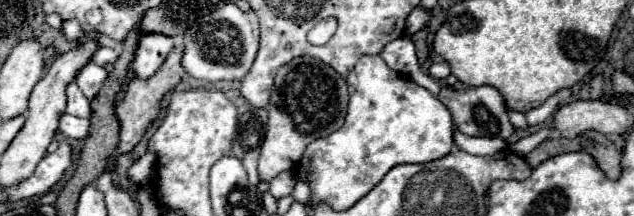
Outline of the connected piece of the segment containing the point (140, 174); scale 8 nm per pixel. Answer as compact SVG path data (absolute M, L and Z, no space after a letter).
M145 152L131 168L129 168L129 178L143 186L147 182L147 176L155 170L155 152Z

